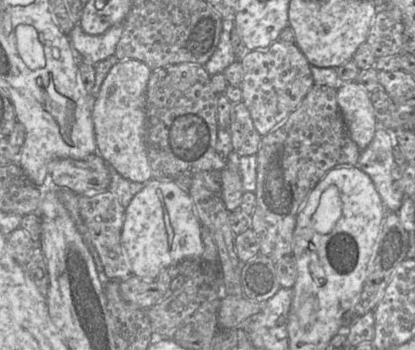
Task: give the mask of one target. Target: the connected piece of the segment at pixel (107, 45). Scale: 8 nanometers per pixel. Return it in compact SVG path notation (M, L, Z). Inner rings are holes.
M123 23L110 27L100 35L89 35L76 24L67 34L72 46L84 57L84 63L97 64L114 55L123 32Z

